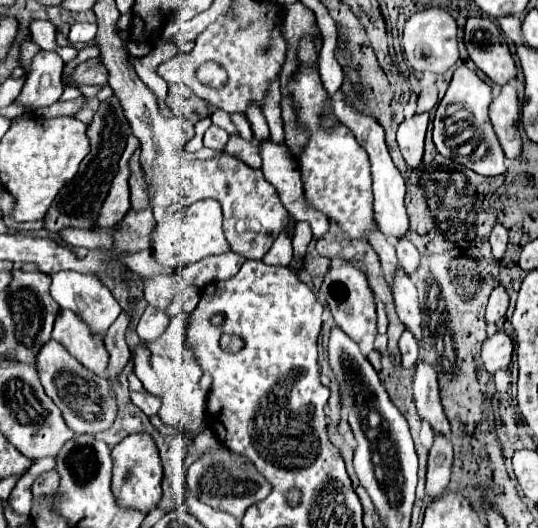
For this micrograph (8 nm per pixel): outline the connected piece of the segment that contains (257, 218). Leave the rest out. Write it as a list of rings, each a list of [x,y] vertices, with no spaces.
[[[229,155],[203,161],[185,161],[179,171],[179,177],[169,175],[165,185],[155,189],[153,203],[161,207],[181,203],[183,207],[187,207],[207,197],[217,199],[223,207],[223,231],[225,239],[231,243],[231,251],[243,255],[245,259],[263,259],[263,255],[269,251],[271,243],[283,229],[287,215],[287,209],[283,207],[275,187],[263,177],[263,173]]]

